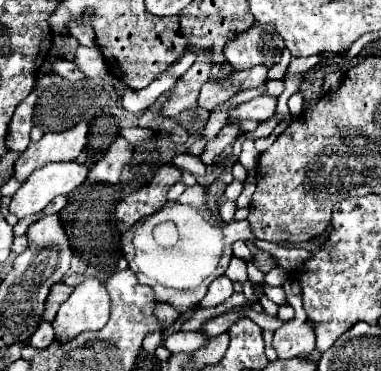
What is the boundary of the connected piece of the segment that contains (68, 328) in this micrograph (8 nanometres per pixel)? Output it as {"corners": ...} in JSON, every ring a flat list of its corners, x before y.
{"corners":[[96,277,84,279,60,305,54,319,56,339,68,341,80,331,104,327,110,317,110,295]]}

